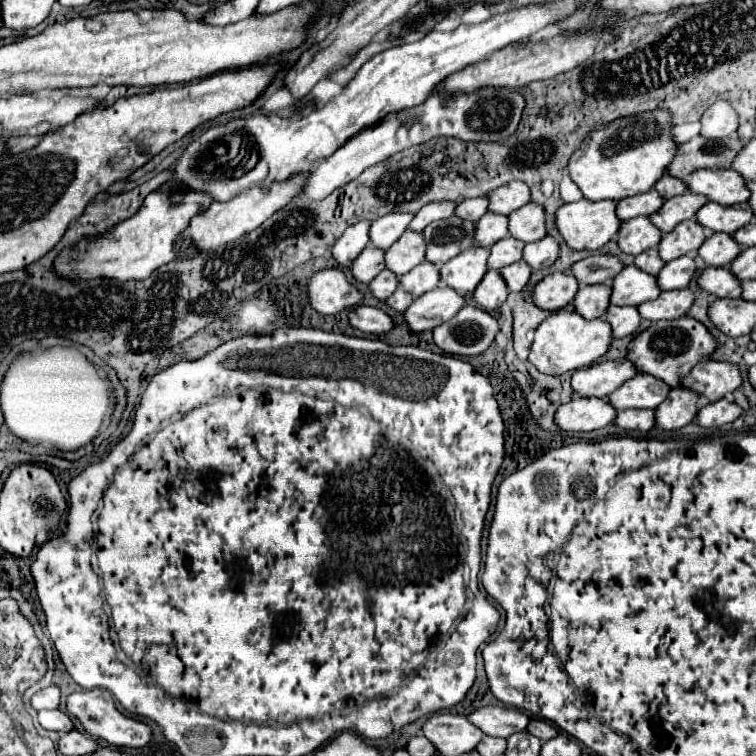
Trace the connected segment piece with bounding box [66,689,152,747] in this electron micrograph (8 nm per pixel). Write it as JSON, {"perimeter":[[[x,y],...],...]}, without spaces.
{"perimeter":[[[92,689],[92,691],[72,693],[66,701],[66,707],[74,717],[78,717],[82,721],[88,735],[100,737],[100,739],[108,741],[110,745],[116,745],[116,747],[144,747],[152,739],[152,729],[146,723],[142,723],[142,721],[138,721],[130,715],[124,715],[122,711],[118,711],[114,707],[114,697],[108,689]]]}

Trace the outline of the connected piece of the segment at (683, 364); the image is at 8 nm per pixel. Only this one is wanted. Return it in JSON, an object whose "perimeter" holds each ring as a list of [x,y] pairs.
{"perimeter":[[[678,317],[672,321],[656,321],[646,331],[638,333],[628,345],[628,359],[638,371],[650,373],[670,387],[682,387],[682,379],[692,371],[694,365],[708,359],[720,347],[718,339],[694,317]]]}

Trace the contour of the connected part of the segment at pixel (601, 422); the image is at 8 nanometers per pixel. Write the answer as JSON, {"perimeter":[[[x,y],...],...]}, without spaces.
{"perimeter":[[[572,397],[572,401],[558,407],[554,421],[564,431],[594,431],[610,425],[616,417],[616,409],[608,397]]]}

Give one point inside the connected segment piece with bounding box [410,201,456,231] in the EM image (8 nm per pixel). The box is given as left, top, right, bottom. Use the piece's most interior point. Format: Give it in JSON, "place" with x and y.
{"place":[428,214]}

